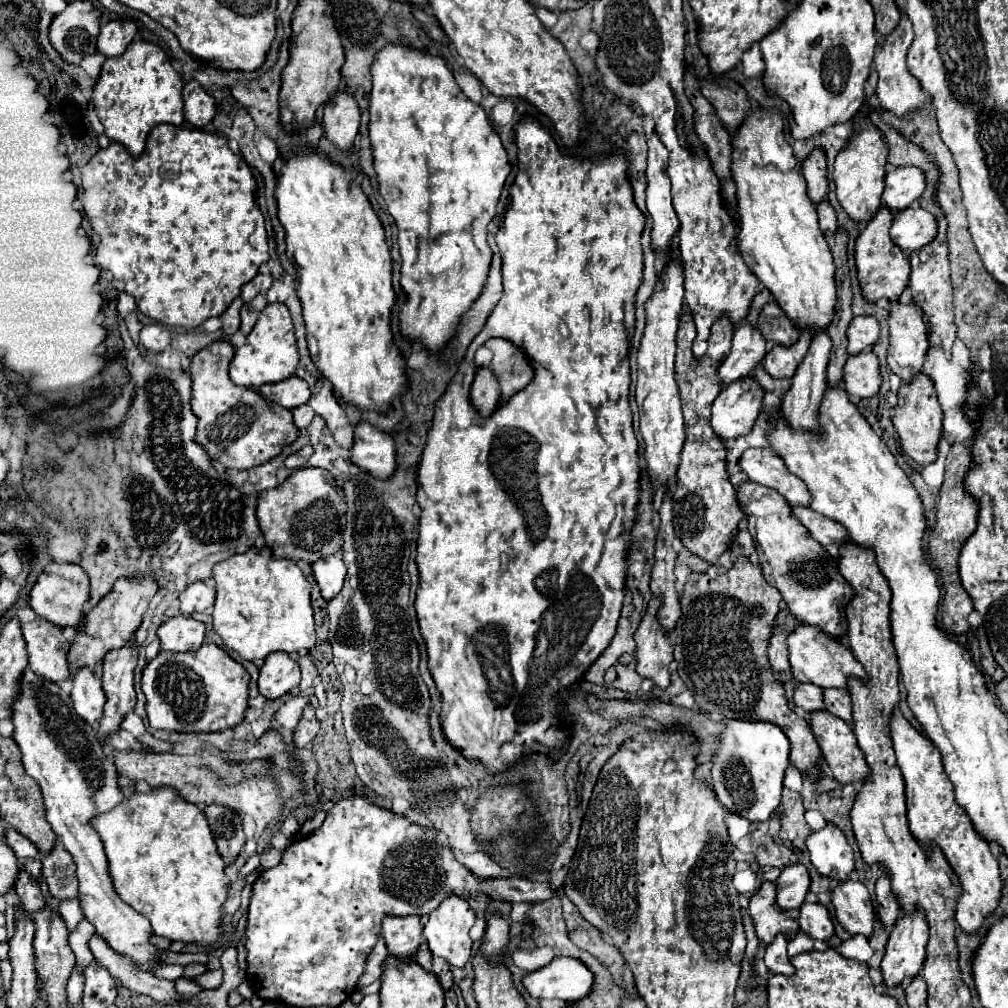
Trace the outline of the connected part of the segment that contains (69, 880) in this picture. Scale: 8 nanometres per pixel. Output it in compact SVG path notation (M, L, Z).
M61 840L55 842L51 852L41 854L43 862L43 878L49 886L49 892L59 898L77 898L77 876L75 876L75 864L61 844Z

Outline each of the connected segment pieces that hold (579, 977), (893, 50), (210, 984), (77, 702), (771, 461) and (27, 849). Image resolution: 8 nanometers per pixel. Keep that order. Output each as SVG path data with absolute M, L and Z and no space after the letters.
M555 956L543 968L529 972L523 978L525 990L533 998L559 998L559 1000L579 1000L589 992L593 984L591 972L573 958Z
M903 14L899 26L887 38L883 38L875 50L875 66L879 72L877 98L881 102L881 108L885 108L897 116L909 116L909 114L921 110L927 102L925 92L921 92L921 88L917 88L917 82L913 82L913 74L909 72L907 62L905 62L911 42L913 42L913 28L909 24L909 18Z
M209 970L209 972L205 972L205 976L199 976L195 982L197 982L199 986L203 986L205 990L217 988L217 986L223 982L223 972L221 972L221 970Z
M77 668L77 672L73 674L71 698L73 698L75 712L83 720L87 720L89 724L95 724L101 720L101 712L105 704L103 682L89 668Z
M749 448L741 456L739 466L753 482L777 490L791 506L811 504L811 494L805 482L793 476L785 468L785 462L771 448Z
M13 828L7 830L7 844L13 848L17 858L37 858L39 856L39 848L29 838L25 838Z

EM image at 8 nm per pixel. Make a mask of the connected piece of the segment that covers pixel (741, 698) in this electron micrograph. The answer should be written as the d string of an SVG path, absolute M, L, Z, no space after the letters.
M739 556L735 566L717 578L709 578L707 574L697 574L691 572L687 586L685 586L685 596L681 600L681 618L677 620L677 626L671 634L671 640L675 644L675 662L677 662L677 672L685 686L693 692L693 698L697 706L709 714L723 714L723 718L733 718L733 720L763 720L777 724L783 728L791 742L791 752L793 760L791 764L811 776L813 780L821 774L821 748L811 732L811 726L805 718L799 718L787 704L783 684L773 678L769 660L767 660L767 646L769 646L769 636L775 626L775 616L779 612L779 602L781 594L777 588L765 582L761 574L761 566L755 566L749 562L749 558Z

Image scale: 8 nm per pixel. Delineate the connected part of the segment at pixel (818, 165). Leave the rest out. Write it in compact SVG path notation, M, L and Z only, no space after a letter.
M817 148L805 162L803 162L803 176L807 180L807 194L813 204L821 204L827 196L827 162L821 148Z

